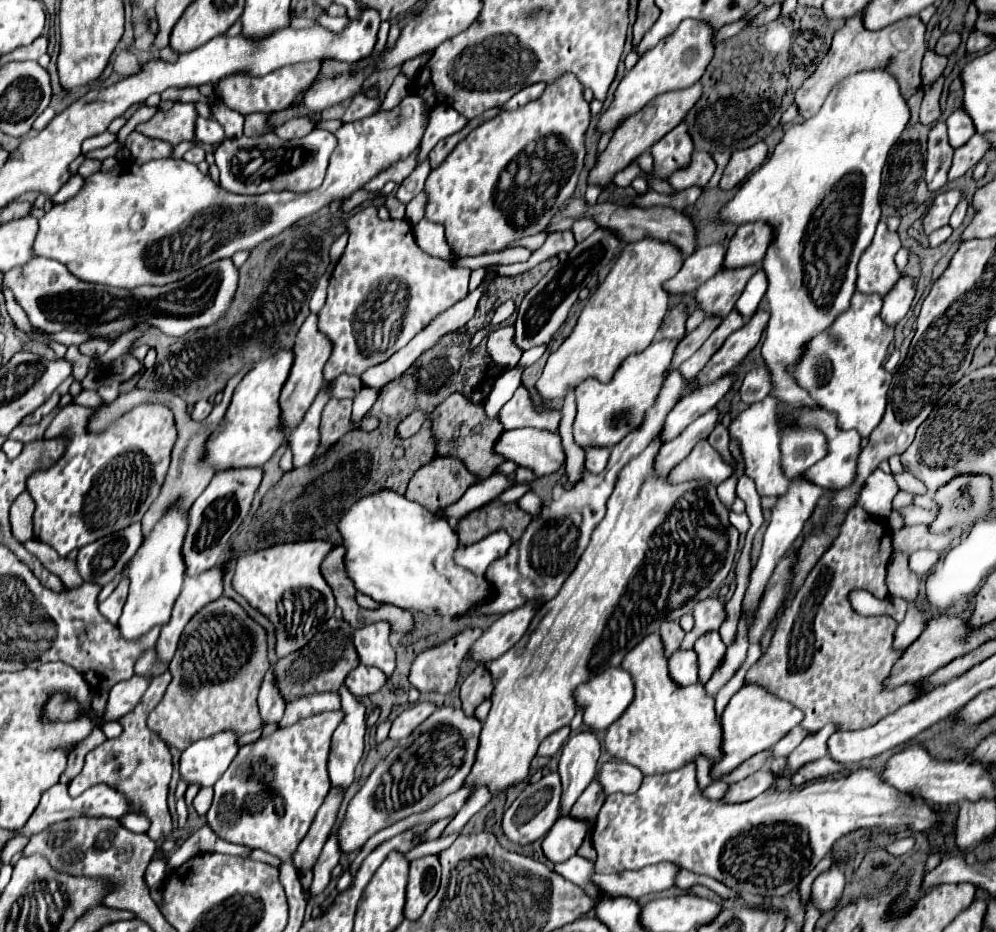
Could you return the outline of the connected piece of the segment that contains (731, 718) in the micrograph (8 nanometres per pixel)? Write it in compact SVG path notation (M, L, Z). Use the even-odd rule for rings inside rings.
M758 684L744 686L740 692L736 692L730 698L728 706L722 712L720 724L722 724L722 732L724 732L724 742L722 742L724 758L718 764L714 764L712 778L732 772L744 760L754 756L756 752L770 750L784 734L788 734L794 726L798 726L802 722L802 718L804 718L802 710L798 710L790 702L784 702L778 696L770 694L766 688L762 688Z

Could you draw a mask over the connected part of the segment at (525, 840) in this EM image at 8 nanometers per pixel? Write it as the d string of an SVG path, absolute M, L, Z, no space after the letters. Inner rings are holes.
M548 772L536 784L528 784L504 814L502 820L504 834L516 844L530 844L542 840L560 818L560 800L562 800L560 792L562 786L560 786L558 772Z

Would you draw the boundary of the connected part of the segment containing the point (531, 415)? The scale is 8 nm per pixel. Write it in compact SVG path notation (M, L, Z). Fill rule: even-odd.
M520 386L514 396L502 406L500 410L500 422L506 430L512 428L542 428L548 432L558 432L560 426L560 410L538 410L536 404L530 398L530 392Z

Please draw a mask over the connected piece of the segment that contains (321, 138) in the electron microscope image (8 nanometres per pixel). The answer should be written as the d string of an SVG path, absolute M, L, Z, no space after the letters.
M316 128L304 138L282 140L268 132L264 136L240 136L224 140L216 150L216 166L220 170L220 184L234 194L264 194L264 192L310 192L316 190L328 168L330 154L334 152L338 140L332 132Z

